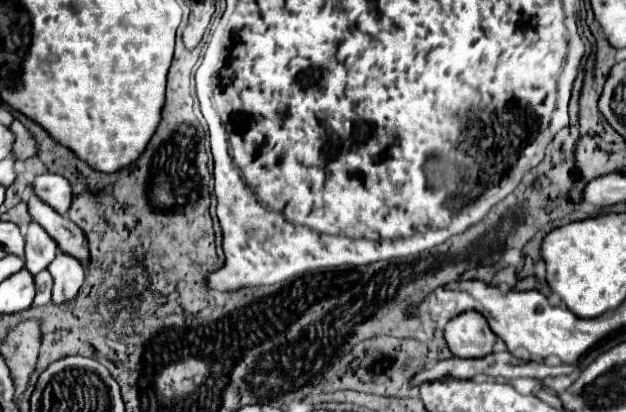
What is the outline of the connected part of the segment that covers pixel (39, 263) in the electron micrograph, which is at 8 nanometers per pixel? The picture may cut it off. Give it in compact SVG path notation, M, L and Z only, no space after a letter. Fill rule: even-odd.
M30 223L26 233L26 269L32 275L38 275L38 271L46 269L52 263L56 251L58 245L54 243L54 239L46 235L46 231L38 223Z

